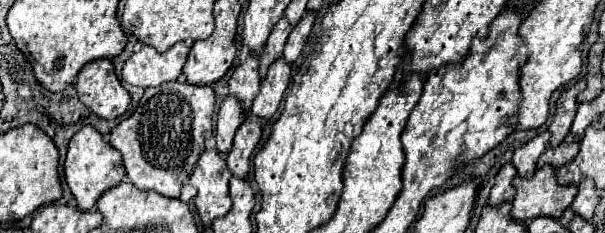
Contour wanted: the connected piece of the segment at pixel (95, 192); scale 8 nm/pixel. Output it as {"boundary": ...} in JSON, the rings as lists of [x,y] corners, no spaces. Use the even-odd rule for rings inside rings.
{"boundary":[[[83,126],[71,138],[63,168],[65,168],[65,180],[71,188],[71,194],[77,200],[79,210],[91,210],[105,190],[117,186],[125,178],[123,160],[119,158],[119,152],[109,142],[105,142],[103,136],[93,126]]]}

